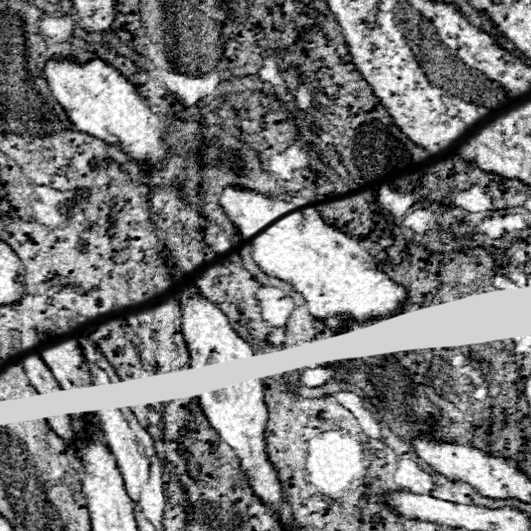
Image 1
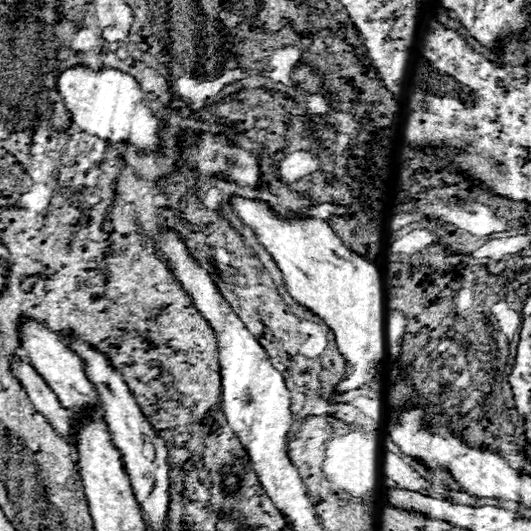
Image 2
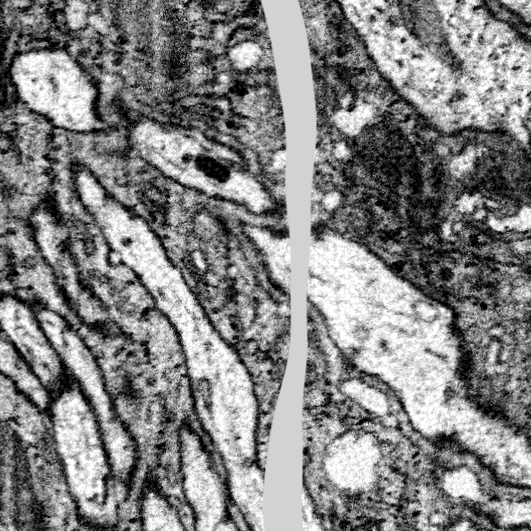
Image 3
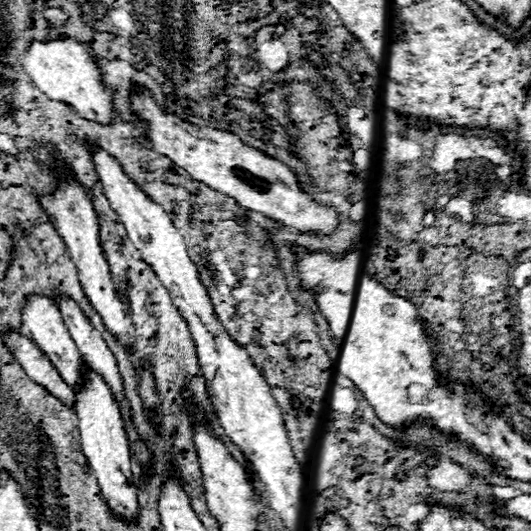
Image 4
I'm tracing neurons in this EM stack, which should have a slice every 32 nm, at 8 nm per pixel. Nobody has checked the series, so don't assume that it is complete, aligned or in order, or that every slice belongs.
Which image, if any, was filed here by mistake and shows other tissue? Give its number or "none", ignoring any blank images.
none

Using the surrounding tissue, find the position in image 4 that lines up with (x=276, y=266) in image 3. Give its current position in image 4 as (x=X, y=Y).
(x=304, y=274)

